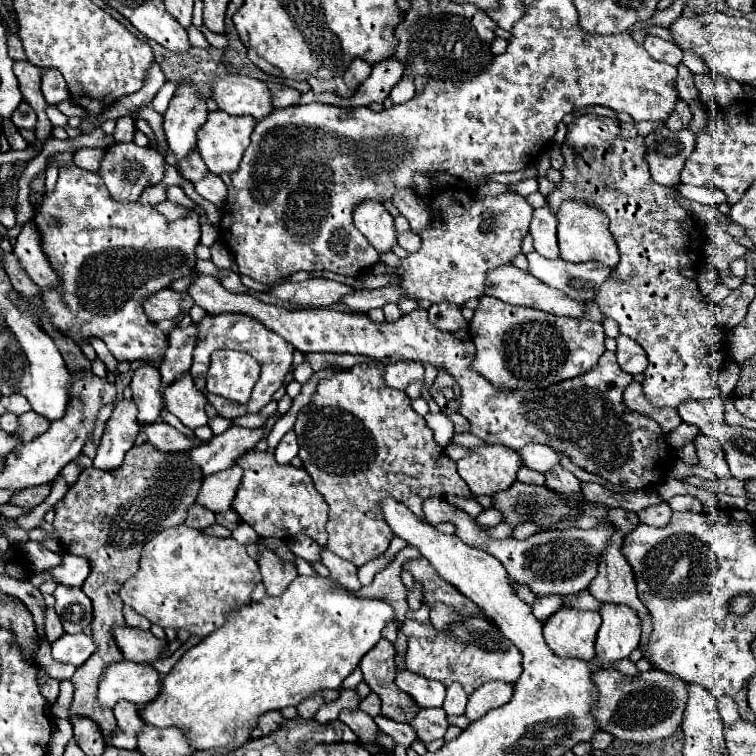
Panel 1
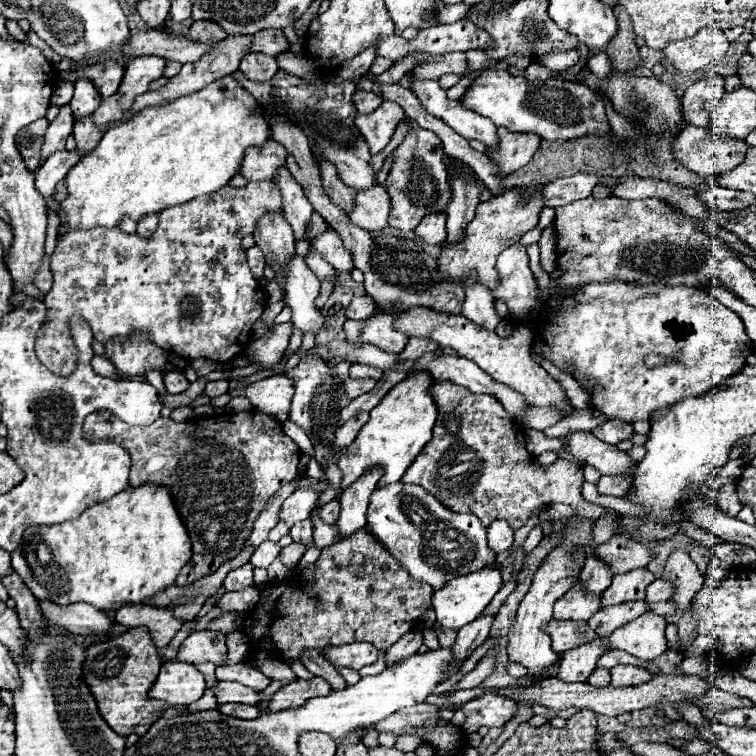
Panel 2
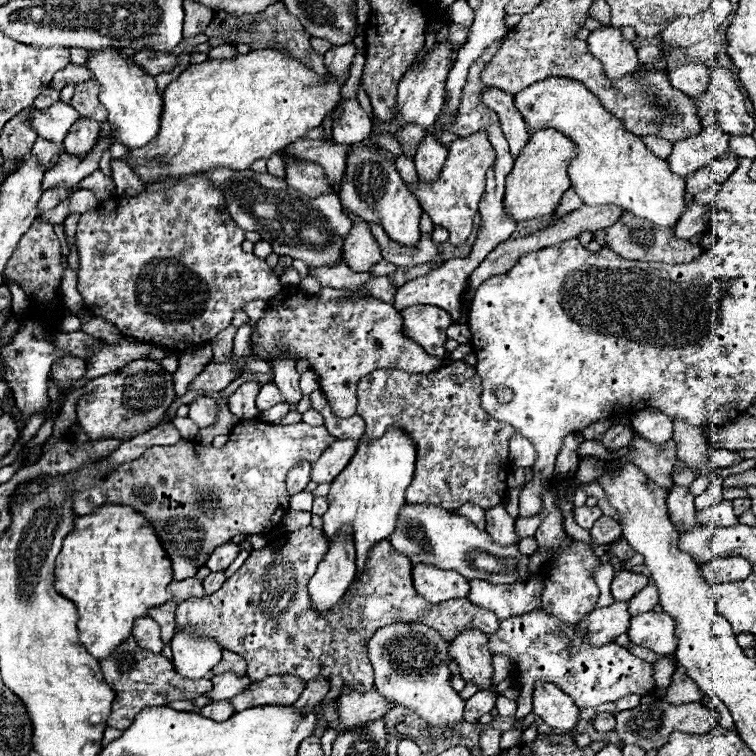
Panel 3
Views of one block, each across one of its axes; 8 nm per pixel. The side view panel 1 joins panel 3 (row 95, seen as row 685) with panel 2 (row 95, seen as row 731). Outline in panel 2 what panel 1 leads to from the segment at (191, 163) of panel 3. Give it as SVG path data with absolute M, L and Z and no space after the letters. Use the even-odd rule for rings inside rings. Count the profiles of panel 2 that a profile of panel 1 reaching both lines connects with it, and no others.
M230 76L214 80L202 90L180 96L164 106L148 106L132 116L130 122L106 130L98 148L68 172L68 198L60 202L62 222L58 236L64 236L80 226L82 230L92 226L118 226L122 216L140 220L142 216L154 212L158 214L168 206L180 206L196 196L212 194L236 176L250 146L262 148L268 140L272 140L272 132L258 100L240 88Z

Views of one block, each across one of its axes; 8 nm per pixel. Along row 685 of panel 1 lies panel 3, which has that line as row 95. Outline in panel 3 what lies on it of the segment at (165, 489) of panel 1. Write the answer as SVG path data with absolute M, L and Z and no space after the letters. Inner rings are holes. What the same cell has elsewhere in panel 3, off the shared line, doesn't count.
M94 80L80 82L76 84L70 106L94 122L106 122L106 108L102 108L102 104L98 102L98 92L100 86Z

